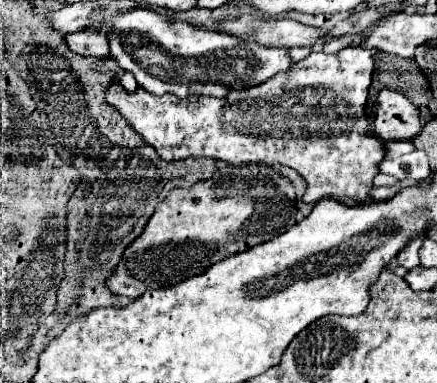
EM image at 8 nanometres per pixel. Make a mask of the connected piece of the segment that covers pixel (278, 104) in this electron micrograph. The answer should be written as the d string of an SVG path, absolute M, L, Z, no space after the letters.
M345 47L335 55L311 53L299 63L293 63L287 73L277 73L271 81L237 91L237 101L215 99L215 97L191 97L179 99L171 93L157 97L141 87L133 93L125 91L119 83L111 83L105 91L105 101L111 103L131 129L151 145L161 159L177 161L187 157L213 157L231 165L243 163L265 163L265 165L287 165L293 167L307 183L309 189L303 195L303 203L317 203L323 197L353 199L357 203L371 201L371 167L373 177L377 175L377 163L385 155L383 141L373 135L371 123L365 119L367 93L373 73L375 49Z

